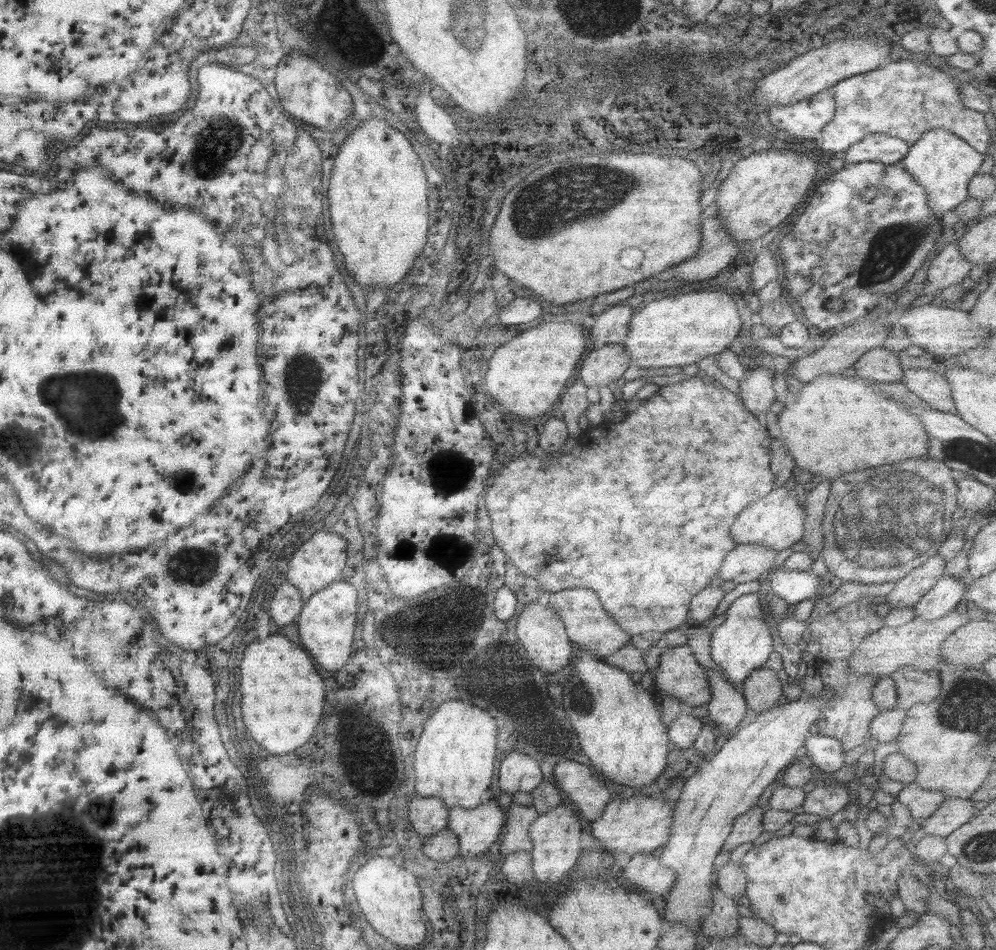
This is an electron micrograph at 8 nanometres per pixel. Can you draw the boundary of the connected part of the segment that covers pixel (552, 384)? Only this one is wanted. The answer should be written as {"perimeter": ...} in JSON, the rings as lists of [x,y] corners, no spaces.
{"perimeter":[[[545,322],[539,324],[535,328],[527,328],[525,332],[517,334],[513,340],[505,342],[503,346],[499,346],[495,350],[495,356],[491,356],[485,378],[483,378],[483,386],[487,396],[497,402],[501,406],[503,414],[511,414],[517,420],[535,420],[541,417],[551,406],[557,404],[560,395],[564,392],[566,386],[572,381],[575,366],[585,350],[583,344],[582,327],[577,324],[569,324],[569,322]]]}

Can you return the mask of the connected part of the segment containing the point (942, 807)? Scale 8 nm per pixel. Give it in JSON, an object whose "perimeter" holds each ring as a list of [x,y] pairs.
{"perimeter":[[[947,798],[920,825],[924,835],[945,839],[975,814],[977,802],[967,798]]]}

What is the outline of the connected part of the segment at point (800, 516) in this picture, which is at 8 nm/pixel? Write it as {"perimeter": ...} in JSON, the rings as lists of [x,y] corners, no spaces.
{"perimeter":[[[773,488],[759,502],[749,504],[731,524],[729,534],[735,545],[758,544],[771,550],[780,551],[799,542],[803,534],[805,513],[797,504],[793,491],[783,488]]]}

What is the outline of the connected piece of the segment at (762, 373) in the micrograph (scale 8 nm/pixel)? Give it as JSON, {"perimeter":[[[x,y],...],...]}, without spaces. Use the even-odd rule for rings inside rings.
{"perimeter":[[[761,367],[747,369],[746,376],[738,382],[741,388],[741,400],[745,402],[745,410],[753,414],[763,414],[775,400],[772,389],[771,372]]]}

